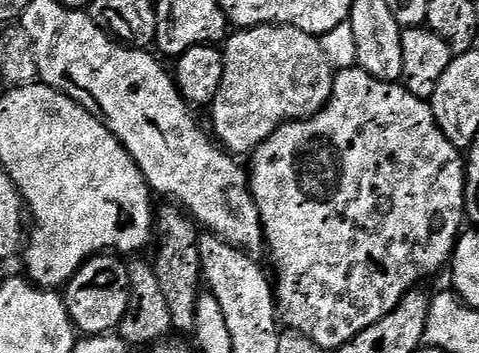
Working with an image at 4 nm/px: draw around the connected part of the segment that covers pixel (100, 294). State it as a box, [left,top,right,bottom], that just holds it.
[62,251,130,337]

